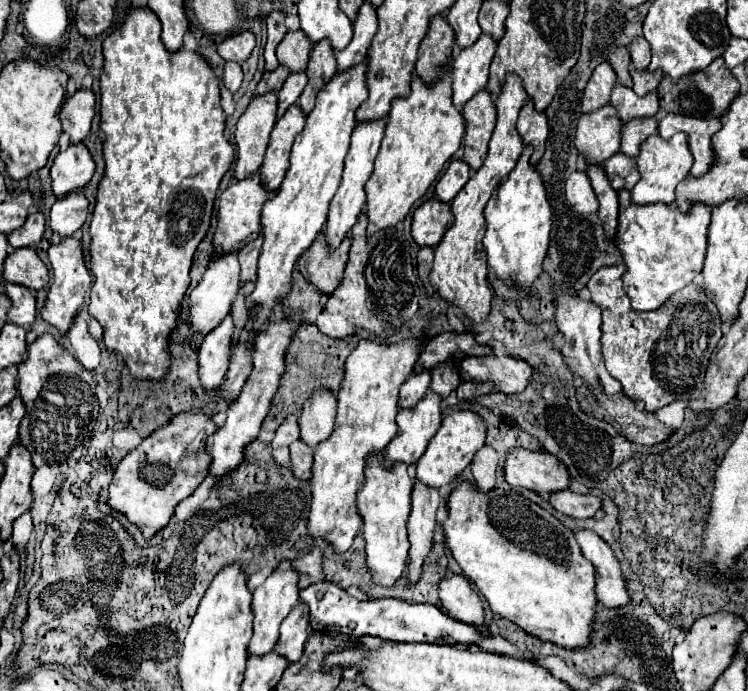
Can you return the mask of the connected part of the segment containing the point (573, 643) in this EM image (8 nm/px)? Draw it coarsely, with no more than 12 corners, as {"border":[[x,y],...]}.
{"border":[[450,492],[446,546],[494,614],[586,646],[628,604],[596,532],[522,494]]}

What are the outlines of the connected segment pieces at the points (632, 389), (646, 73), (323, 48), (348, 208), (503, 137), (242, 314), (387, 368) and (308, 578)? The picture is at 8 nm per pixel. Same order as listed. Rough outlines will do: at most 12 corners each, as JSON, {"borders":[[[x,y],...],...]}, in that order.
{"borders":[[[624,266],[590,280],[602,354],[648,412],[694,400],[722,338],[698,284],[636,312]],[[630,66],[634,78],[632,90],[646,96],[656,90],[662,72],[660,70],[636,70]],[[328,40],[316,42],[306,72],[310,80],[298,98],[312,112],[318,90],[336,74]],[[386,120],[352,132],[342,182],[330,202],[332,248],[356,224]],[[518,74],[496,96],[482,168],[452,200],[452,228],[430,272],[474,322],[490,312],[484,206],[512,172],[528,96]],[[238,296],[232,306],[236,324],[232,338],[238,342],[250,312],[246,296]],[[362,338],[314,448],[308,532],[346,552],[368,452],[396,436],[422,338]],[[314,548],[304,558],[296,558],[300,588],[324,580],[322,554]]]}

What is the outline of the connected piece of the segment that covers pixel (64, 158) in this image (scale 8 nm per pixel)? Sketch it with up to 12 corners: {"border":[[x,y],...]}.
{"border":[[84,142],[54,158],[52,190],[60,198],[84,188],[96,170]]}

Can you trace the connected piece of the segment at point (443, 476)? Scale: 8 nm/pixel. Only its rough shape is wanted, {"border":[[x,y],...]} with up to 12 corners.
{"border":[[470,410],[448,414],[416,466],[442,488],[484,446],[486,426]]}

